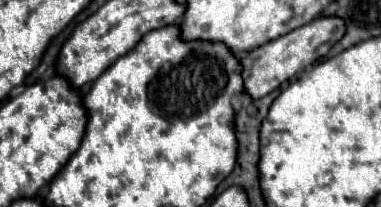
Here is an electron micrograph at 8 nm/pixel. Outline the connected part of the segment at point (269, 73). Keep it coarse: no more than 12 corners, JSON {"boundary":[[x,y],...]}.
{"boundary":[[339,17],[311,23],[247,53],[253,99],[325,57],[343,37]]}

